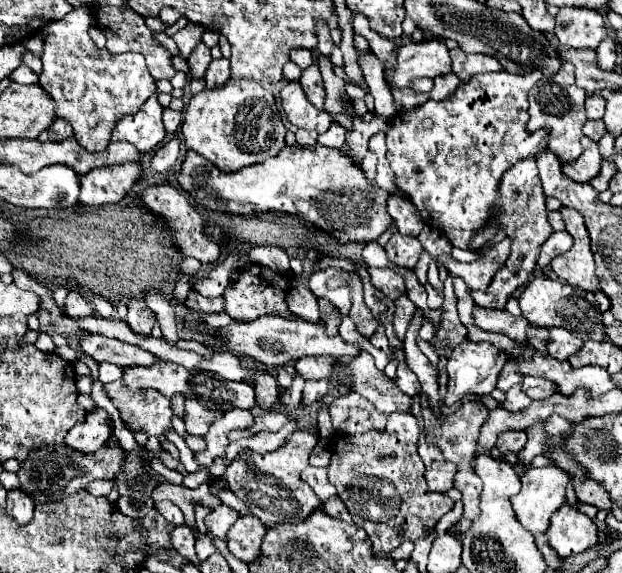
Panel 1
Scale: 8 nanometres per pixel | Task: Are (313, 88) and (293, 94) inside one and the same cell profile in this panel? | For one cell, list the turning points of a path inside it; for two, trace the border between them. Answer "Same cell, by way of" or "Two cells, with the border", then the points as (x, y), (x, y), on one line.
Two cells, with the border (299, 80), (299, 83), (301, 84), (301, 87), (303, 88), (303, 91), (305, 92), (307, 99), (317, 109), (324, 110)

